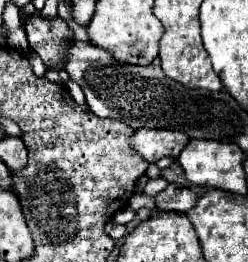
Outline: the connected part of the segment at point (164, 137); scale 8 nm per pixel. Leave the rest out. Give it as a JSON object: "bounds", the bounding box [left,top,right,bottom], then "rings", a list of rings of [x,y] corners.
{"bounds":[130,129,188,163],"rings":[[[136,129],[130,135],[132,147],[150,163],[156,163],[162,157],[178,157],[182,147],[188,143],[188,135],[182,131],[158,131],[158,129]]]}

